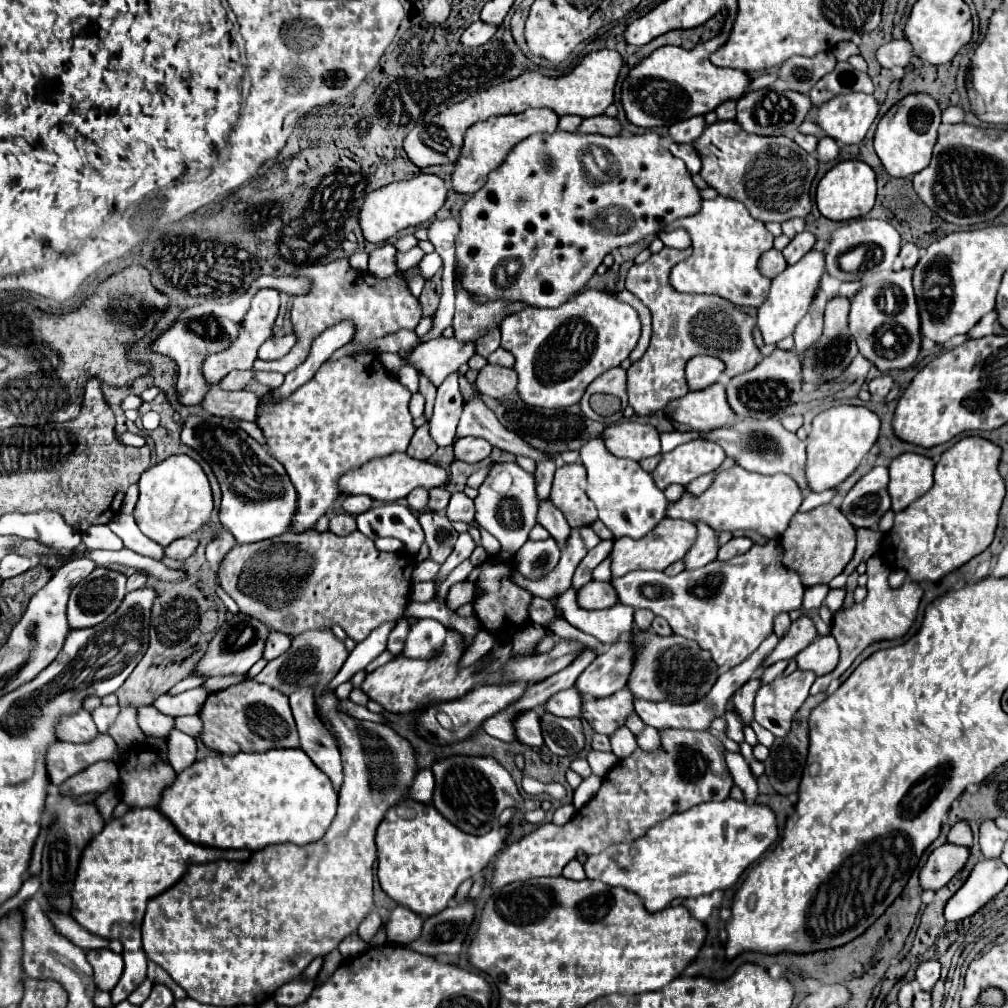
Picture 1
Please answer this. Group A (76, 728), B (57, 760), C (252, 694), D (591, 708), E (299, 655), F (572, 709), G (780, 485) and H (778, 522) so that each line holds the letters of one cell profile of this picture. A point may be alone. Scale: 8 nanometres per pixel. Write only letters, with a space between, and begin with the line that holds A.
A
B
C
D
E
F
G H

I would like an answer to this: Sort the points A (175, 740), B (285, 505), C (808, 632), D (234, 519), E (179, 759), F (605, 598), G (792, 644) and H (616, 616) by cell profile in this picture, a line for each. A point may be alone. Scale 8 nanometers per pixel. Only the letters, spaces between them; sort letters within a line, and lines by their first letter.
A E
B D
C G
F
H

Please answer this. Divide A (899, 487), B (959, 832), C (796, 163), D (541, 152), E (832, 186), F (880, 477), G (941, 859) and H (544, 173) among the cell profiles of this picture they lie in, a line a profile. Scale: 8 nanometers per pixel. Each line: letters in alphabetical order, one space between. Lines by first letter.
A
B
C
D H
E
F
G

